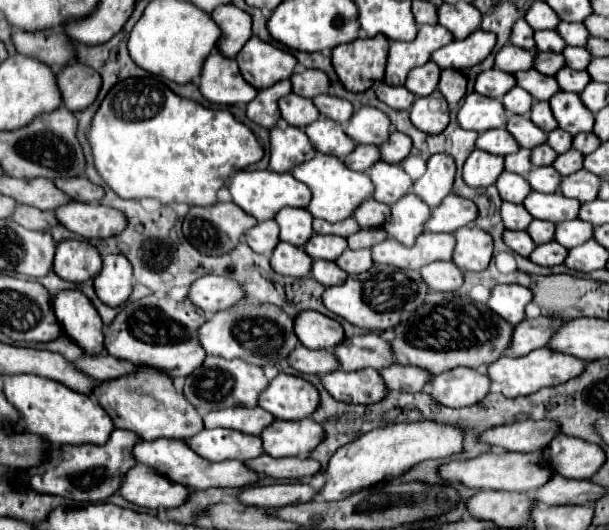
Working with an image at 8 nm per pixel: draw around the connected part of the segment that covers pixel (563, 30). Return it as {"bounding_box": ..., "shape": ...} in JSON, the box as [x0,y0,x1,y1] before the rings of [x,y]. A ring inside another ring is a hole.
{"bounding_box":[556,22,590,46],"shape":[[[560,22],[560,26],[556,28],[556,32],[570,46],[584,46],[586,38],[590,36],[588,30],[584,28],[584,24],[580,24],[580,22]]]}

